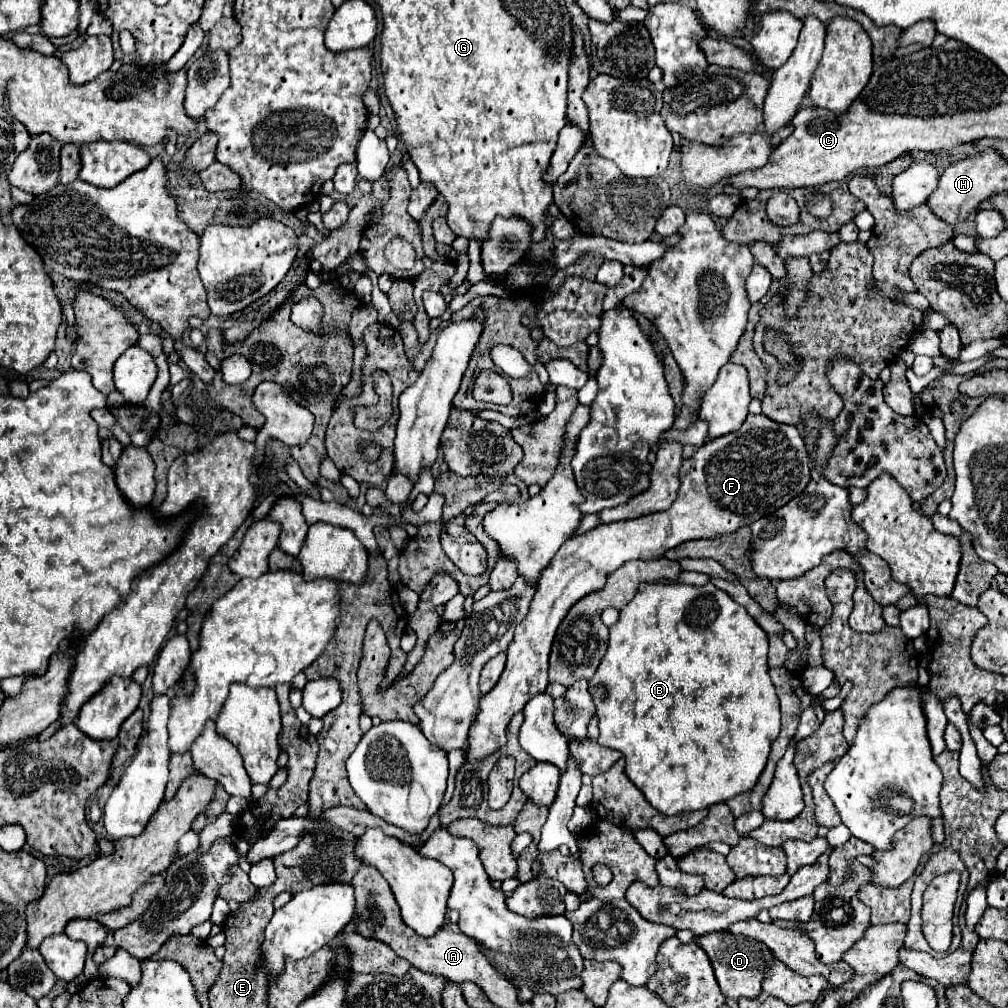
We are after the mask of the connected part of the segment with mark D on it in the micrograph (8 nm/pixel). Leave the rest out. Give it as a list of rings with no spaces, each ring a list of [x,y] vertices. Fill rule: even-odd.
[[[710,932],[704,936],[696,938],[696,944],[706,950],[718,986],[724,992],[726,998],[736,1000],[738,996],[748,996],[748,998],[756,998],[762,992],[762,978],[770,966],[770,962],[774,962],[774,956],[770,954],[770,950],[766,950],[766,946],[762,946],[762,942],[752,940],[752,938],[742,938],[742,936],[734,936],[730,932]]]

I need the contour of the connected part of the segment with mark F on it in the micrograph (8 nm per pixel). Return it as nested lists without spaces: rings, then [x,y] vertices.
[[[748,414],[746,422],[742,424],[740,430],[730,432],[722,438],[714,438],[714,442],[706,442],[702,444],[692,458],[682,462],[680,468],[680,488],[678,488],[678,498],[674,500],[674,504],[664,510],[664,512],[654,512],[642,518],[634,518],[634,520],[622,520],[622,522],[610,522],[610,524],[600,524],[594,530],[588,530],[584,534],[578,534],[574,538],[570,538],[570,542],[566,542],[556,556],[552,558],[550,566],[542,572],[542,578],[538,580],[536,586],[536,594],[530,602],[530,612],[526,614],[526,618],[516,626],[514,632],[514,640],[508,646],[508,660],[506,660],[506,668],[498,680],[498,684],[480,698],[480,712],[476,716],[476,720],[470,726],[470,746],[468,746],[468,760],[482,760],[484,756],[490,756],[492,752],[496,752],[500,746],[506,744],[506,726],[510,722],[510,718],[522,710],[526,706],[526,702],[544,692],[548,686],[548,674],[546,674],[546,666],[548,666],[548,654],[550,654],[550,646],[552,640],[556,636],[556,630],[560,626],[560,622],[564,620],[564,616],[568,614],[568,610],[586,594],[600,590],[606,584],[606,578],[610,572],[618,570],[618,566],[630,562],[630,560],[656,560],[662,558],[666,550],[688,542],[688,540],[696,540],[700,538],[714,538],[720,534],[732,534],[742,526],[748,526],[756,520],[760,520],[762,516],[768,516],[772,512],[776,512],[778,508],[782,508],[784,504],[788,504],[792,498],[796,498],[798,494],[804,492],[806,484],[810,482],[810,458],[806,454],[806,446],[802,442],[802,436],[798,432],[796,426],[788,426],[788,424],[778,424],[772,422],[770,418],[766,418],[764,414]]]

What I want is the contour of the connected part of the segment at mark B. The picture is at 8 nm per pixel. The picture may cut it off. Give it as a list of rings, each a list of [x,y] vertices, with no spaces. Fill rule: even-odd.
[[[710,582],[704,586],[686,586],[686,584],[642,584],[638,586],[636,596],[620,610],[618,622],[610,626],[610,640],[608,640],[608,652],[604,654],[596,674],[588,680],[590,682],[590,694],[596,704],[596,716],[600,726],[600,738],[598,744],[606,748],[614,748],[622,752],[626,760],[626,776],[632,780],[632,784],[646,796],[646,800],[662,814],[680,814],[680,812],[692,812],[710,808],[712,804],[726,802],[750,788],[754,788],[758,776],[762,774],[770,744],[780,734],[780,710],[778,710],[778,696],[774,690],[774,684],[768,676],[768,638],[766,632],[756,624],[756,620],[746,612],[744,606],[734,602],[726,592],[714,588]]]

